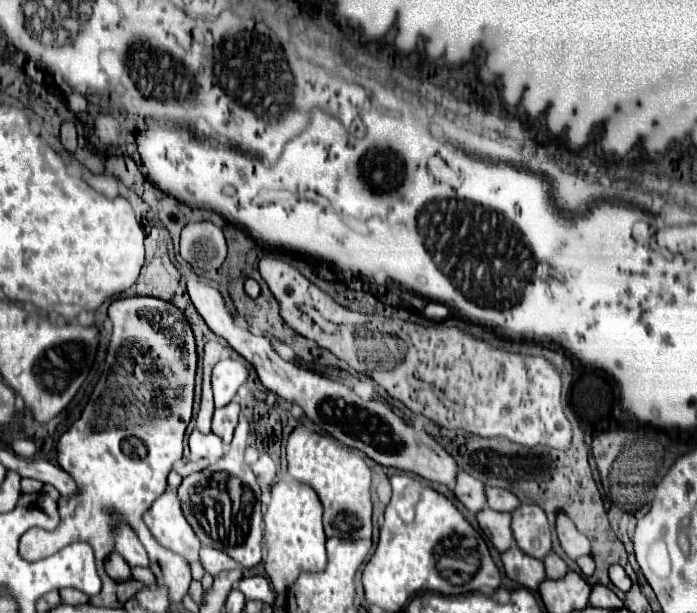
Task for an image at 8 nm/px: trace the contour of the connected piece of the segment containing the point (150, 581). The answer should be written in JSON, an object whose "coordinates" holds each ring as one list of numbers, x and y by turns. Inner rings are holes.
{"coordinates":[[133,567,133,579,141,581,145,587,155,585,155,575,151,573,151,569,143,569,143,567]]}

